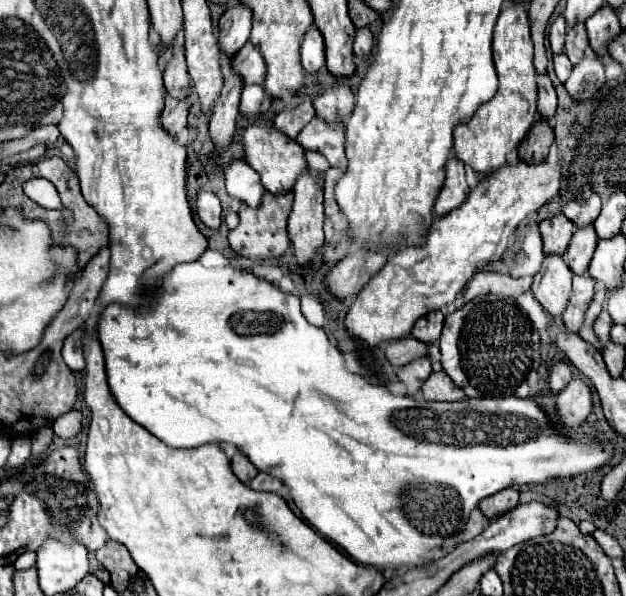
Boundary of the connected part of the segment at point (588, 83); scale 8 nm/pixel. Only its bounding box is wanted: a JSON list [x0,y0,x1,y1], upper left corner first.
[565,50,605,102]

